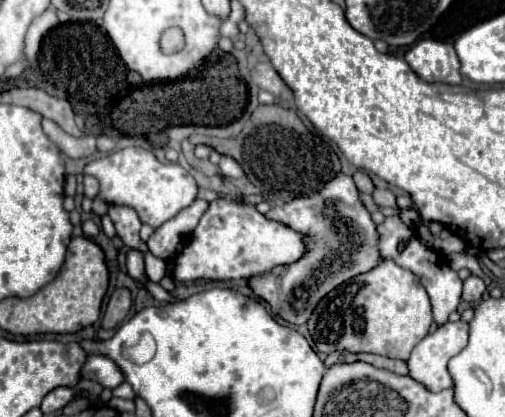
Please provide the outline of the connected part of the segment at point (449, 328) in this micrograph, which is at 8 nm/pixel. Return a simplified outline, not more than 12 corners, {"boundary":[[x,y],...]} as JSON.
{"boundary":[[446,322],[408,358],[410,376],[434,392],[452,388],[448,360],[470,324]]}

